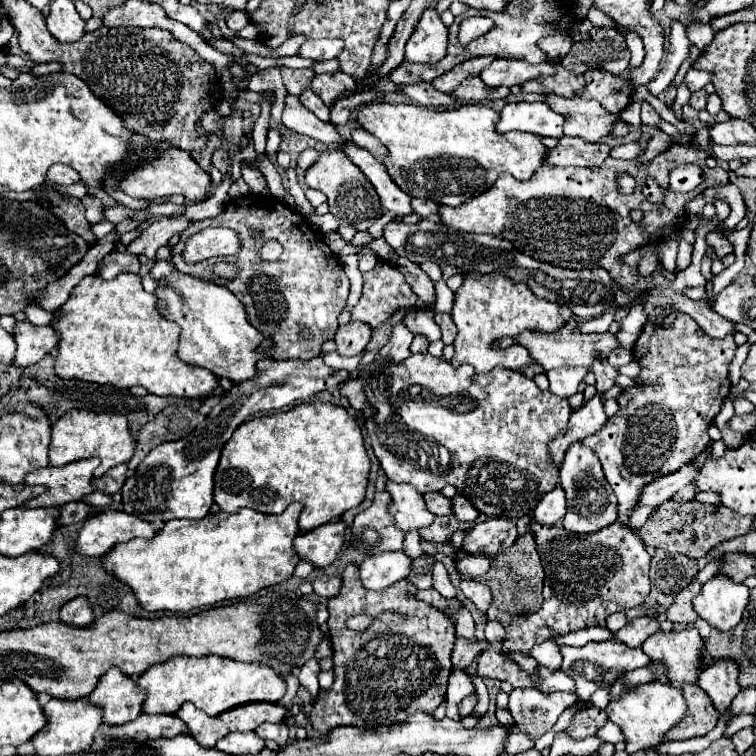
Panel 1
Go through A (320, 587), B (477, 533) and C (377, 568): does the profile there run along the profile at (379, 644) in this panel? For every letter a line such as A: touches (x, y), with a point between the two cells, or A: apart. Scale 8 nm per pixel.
A: touches (340, 588)
B: apart
C: touches (375, 590)

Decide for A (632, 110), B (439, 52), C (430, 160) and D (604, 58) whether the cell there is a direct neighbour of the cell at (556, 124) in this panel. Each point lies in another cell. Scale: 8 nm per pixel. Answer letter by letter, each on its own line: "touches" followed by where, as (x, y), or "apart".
A: apart
B: apart
C: touches (514, 130)
D: apart

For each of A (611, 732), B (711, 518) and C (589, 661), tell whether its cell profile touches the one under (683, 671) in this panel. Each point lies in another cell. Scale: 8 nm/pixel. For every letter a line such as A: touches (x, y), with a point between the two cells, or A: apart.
A: apart
B: apart
C: touches (646, 653)

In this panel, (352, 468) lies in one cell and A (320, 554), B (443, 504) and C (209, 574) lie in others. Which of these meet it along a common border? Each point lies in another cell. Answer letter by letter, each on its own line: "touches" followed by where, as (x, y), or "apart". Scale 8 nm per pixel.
A: touches (320, 525)
B: apart
C: touches (270, 513)

